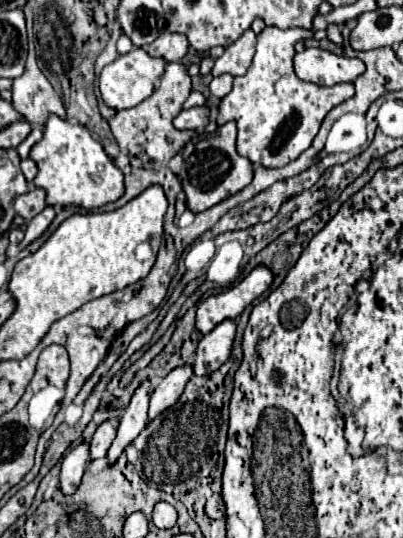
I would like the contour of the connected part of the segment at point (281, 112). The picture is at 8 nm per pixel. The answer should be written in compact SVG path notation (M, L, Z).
M266 26L258 34L256 54L248 72L244 76L234 78L232 90L222 98L218 106L218 126L222 126L228 120L236 120L238 154L250 158L252 164L280 168L296 160L312 144L324 116L334 106L354 96L352 84L336 84L328 88L304 82L296 76L292 68L292 58L296 54L294 46L298 40L312 36L314 32L304 28L282 30L278 26Z

